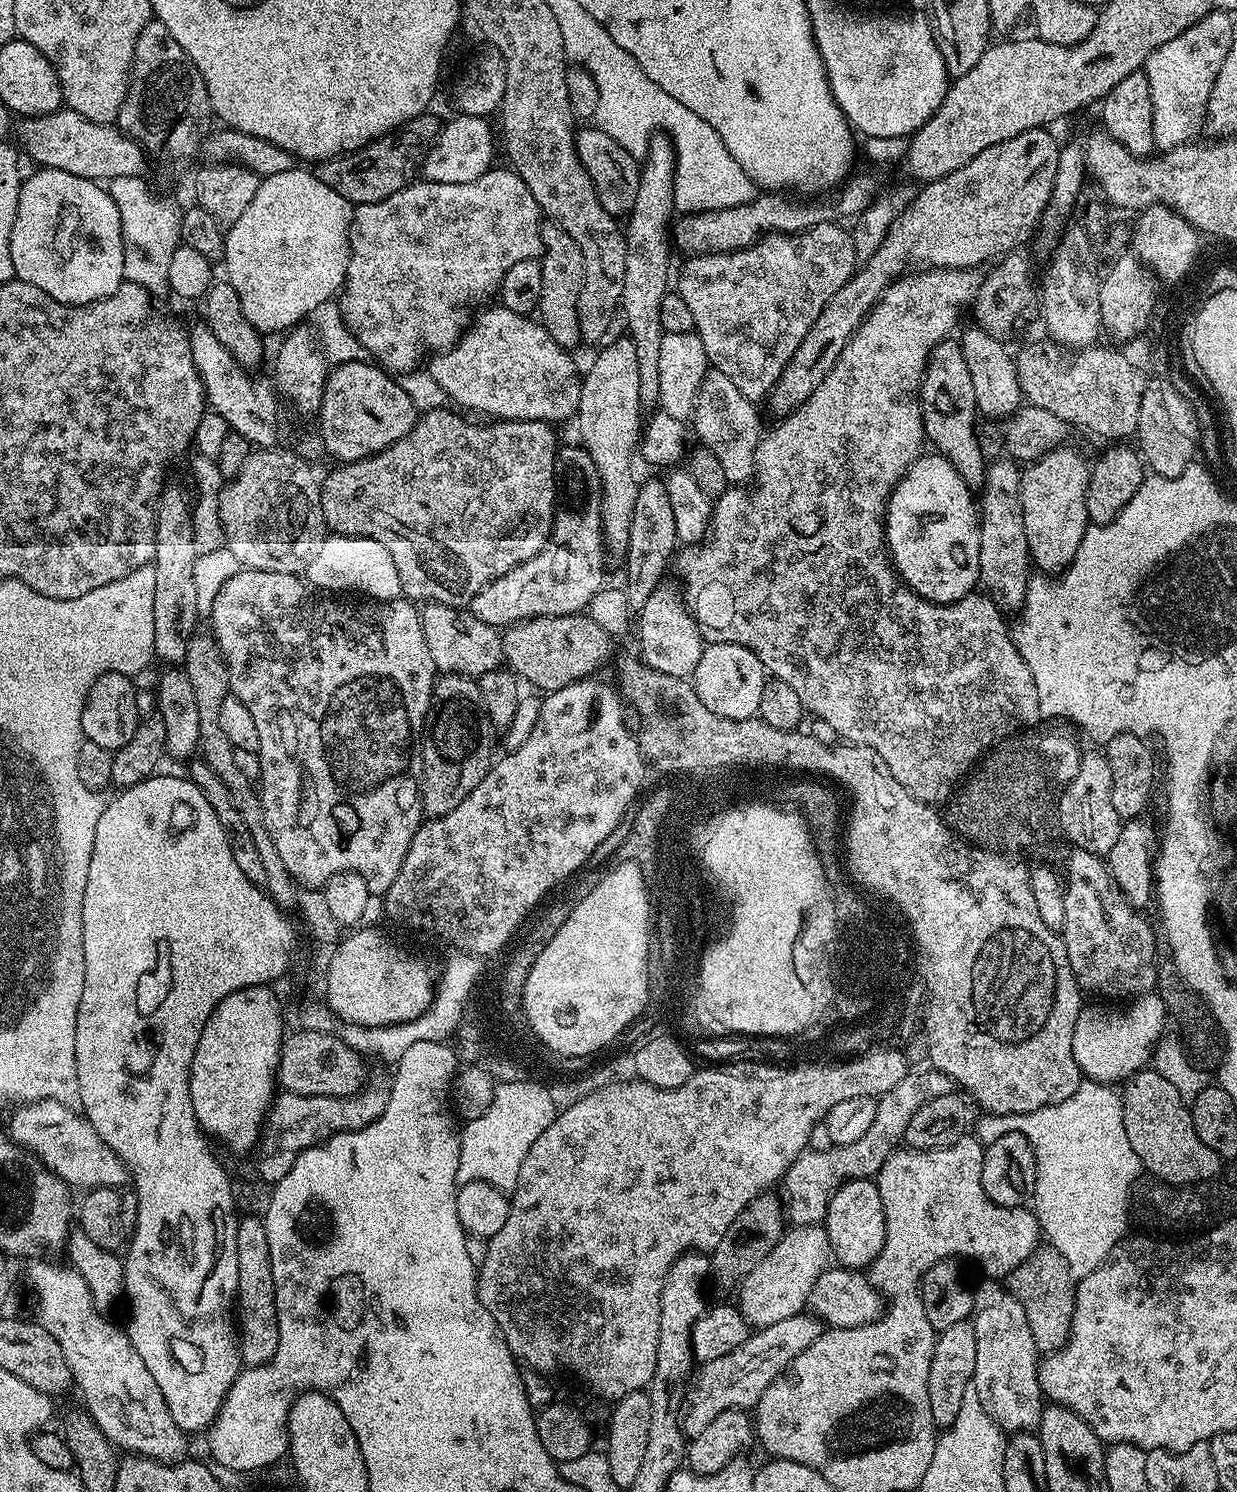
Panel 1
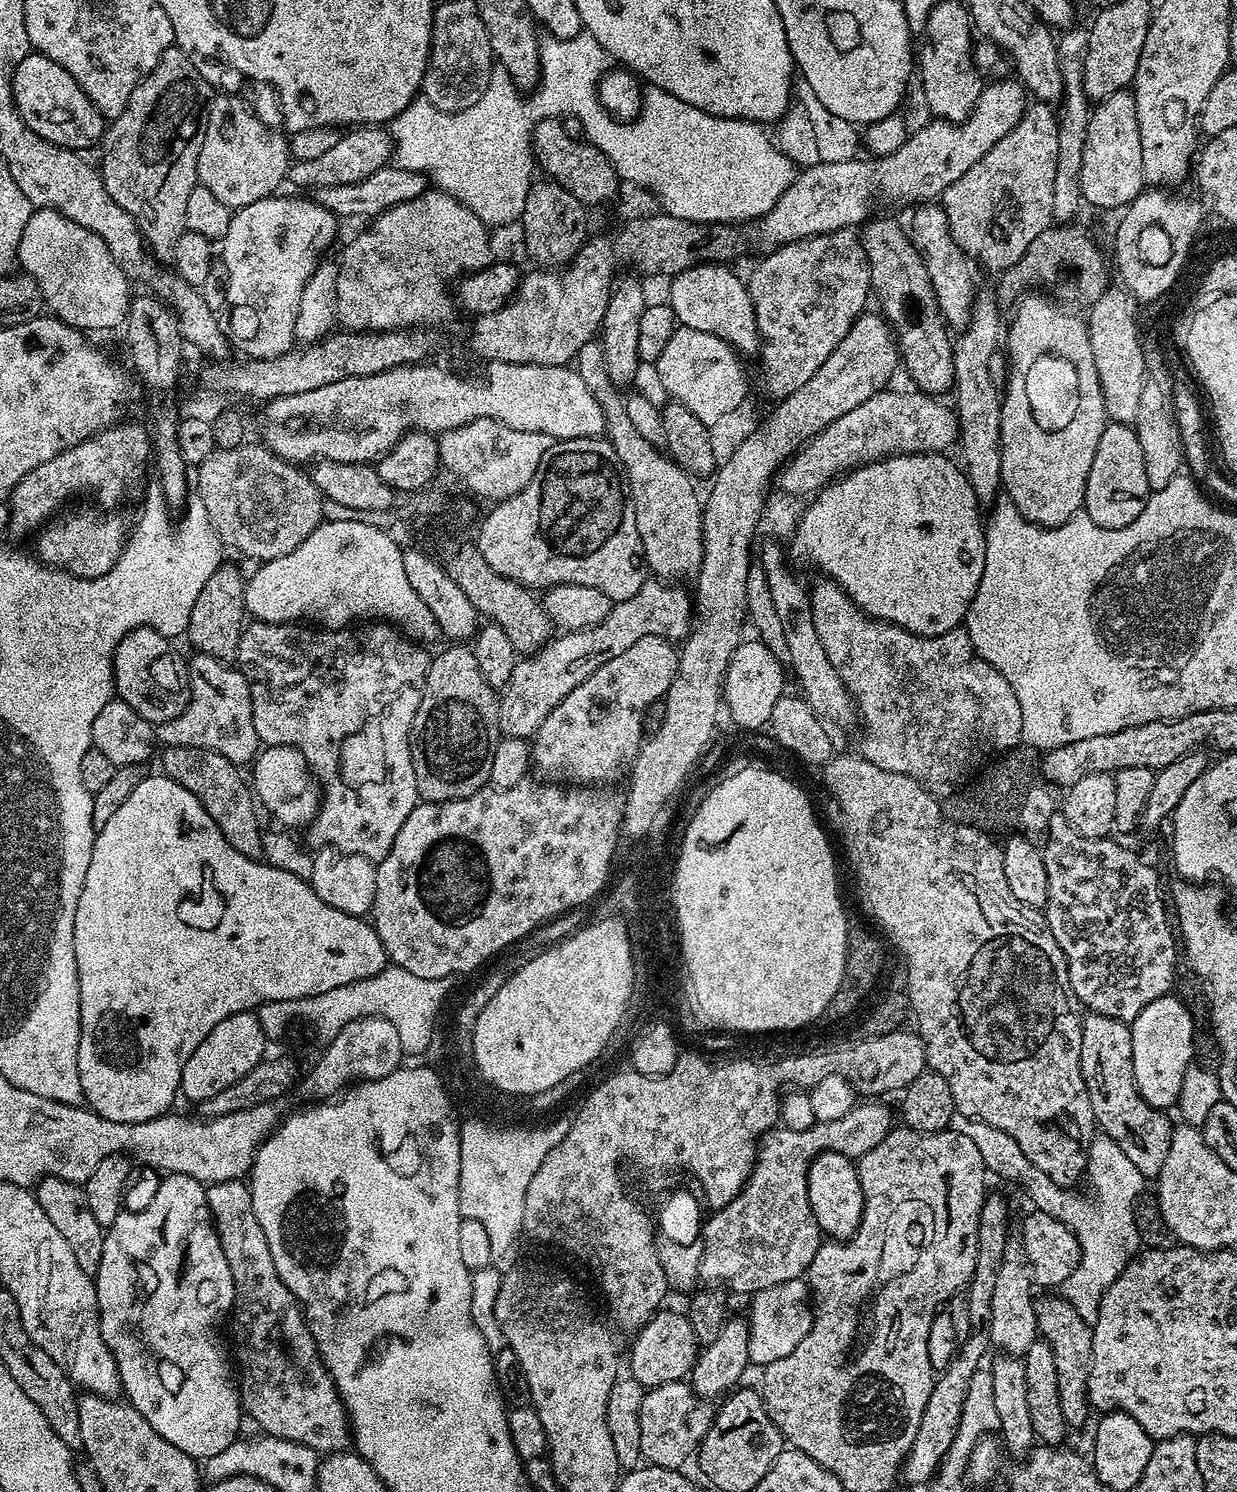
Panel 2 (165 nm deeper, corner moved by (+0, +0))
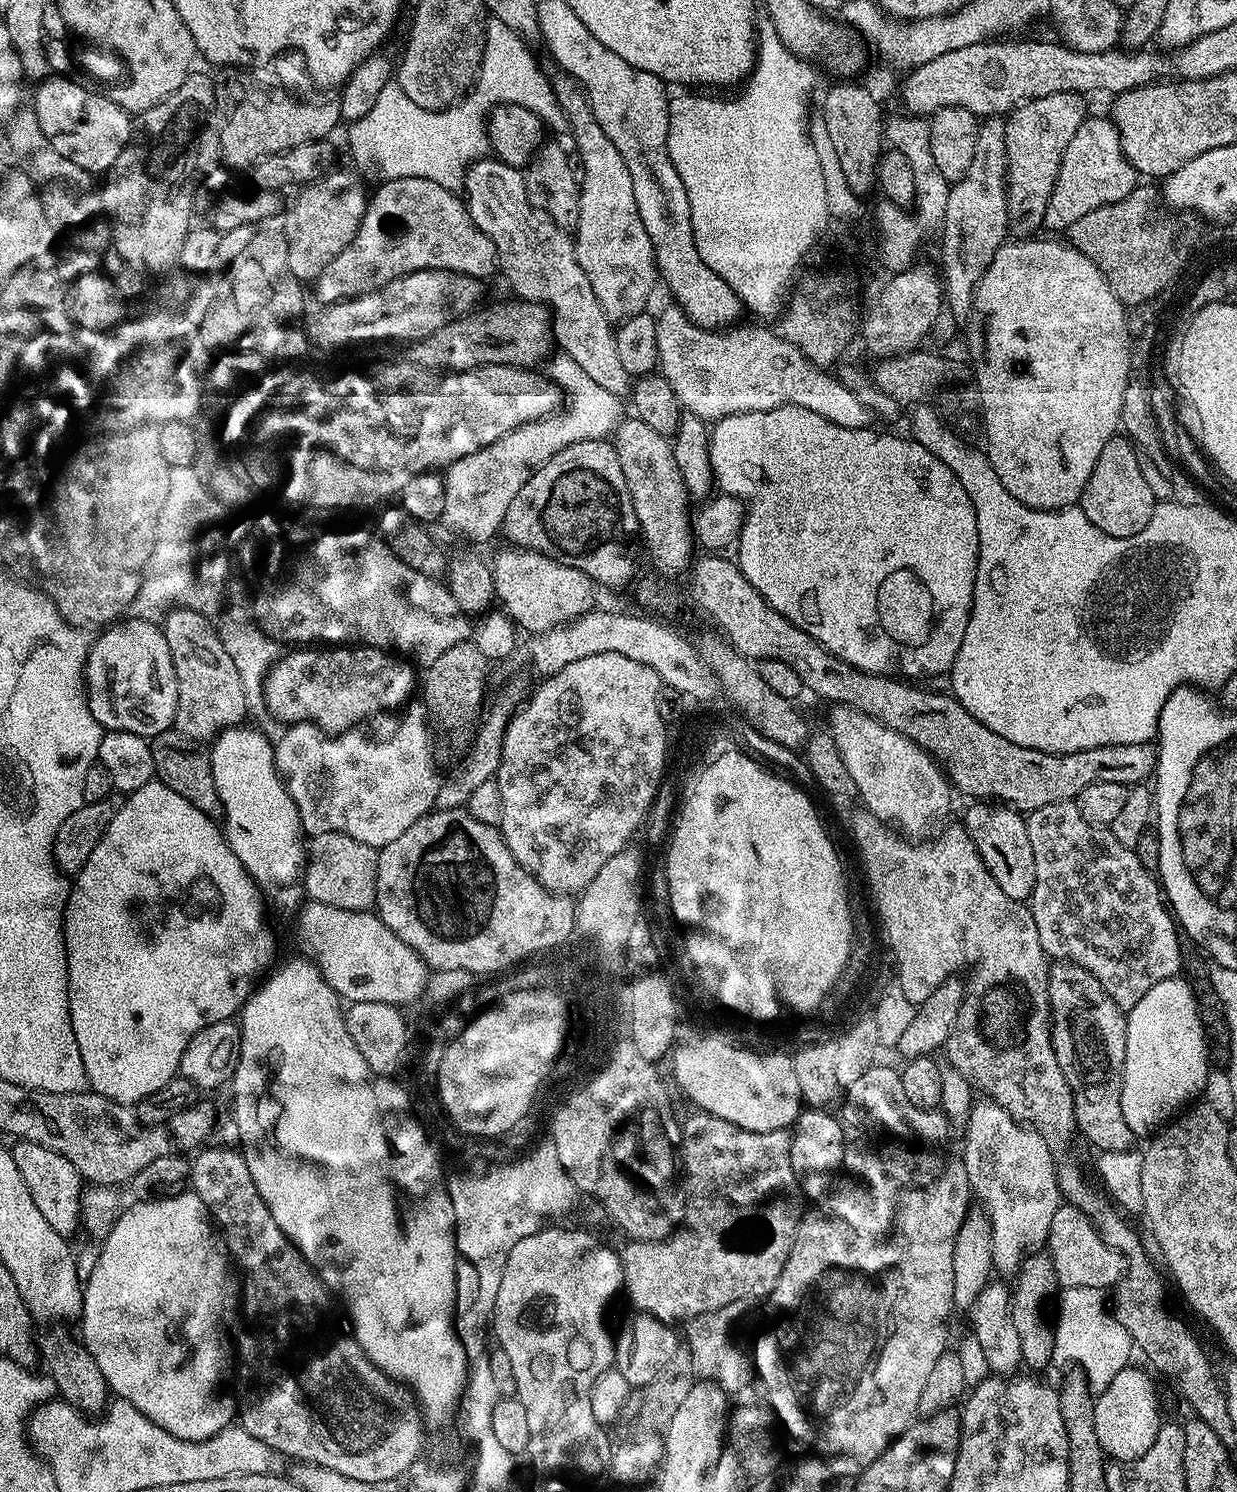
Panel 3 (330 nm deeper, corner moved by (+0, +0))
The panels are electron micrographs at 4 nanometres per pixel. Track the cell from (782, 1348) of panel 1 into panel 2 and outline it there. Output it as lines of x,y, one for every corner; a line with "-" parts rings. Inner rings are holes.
675,1380
645,1391
640,1411
642,1426
642,1457
648,1464
663,1468
683,1469
688,1455
699,1449
701,1440
710,1430
714,1408
707,1399
696,1395
691,1383

